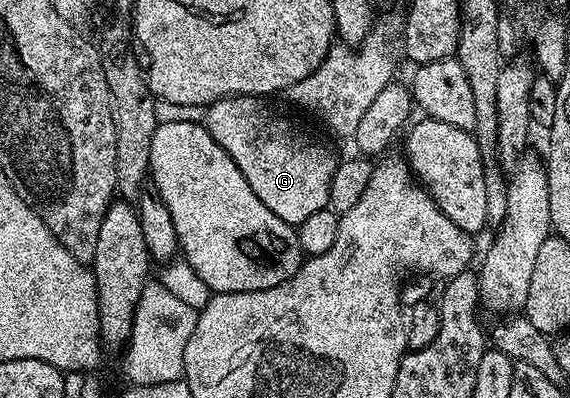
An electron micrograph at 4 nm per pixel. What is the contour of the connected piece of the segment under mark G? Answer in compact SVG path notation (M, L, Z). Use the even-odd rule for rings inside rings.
M239 95L224 97L220 101L214 101L207 106L206 128L209 135L215 139L216 145L222 147L222 151L226 151L226 155L230 155L230 159L234 159L238 171L242 171L242 175L246 175L246 183L250 183L250 191L254 191L254 195L258 195L258 199L262 199L262 203L266 203L266 207L270 207L270 211L274 211L274 215L278 215L278 219L299 227L310 215L328 208L328 196L330 195L332 180L336 174L338 157L335 157L322 142L315 141L314 138L307 137L304 133L299 133L282 114L275 113L266 102L267 100L259 97L241 97Z

